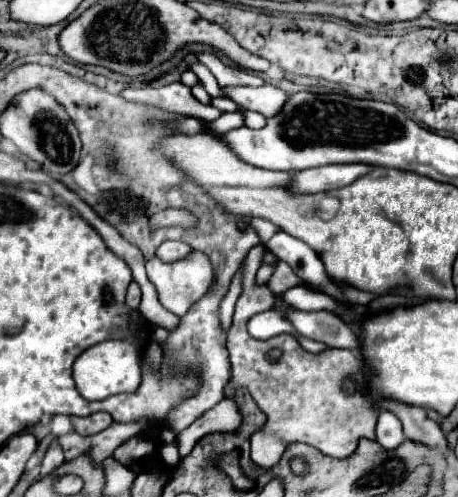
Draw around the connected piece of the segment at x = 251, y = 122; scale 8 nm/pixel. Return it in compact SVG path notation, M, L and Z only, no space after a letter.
M239 108L239 112L243 114L243 118L245 118L245 126L247 126L247 128L263 128L265 118L263 118L261 114L257 114L257 112L249 112L249 110L243 110L243 108Z

